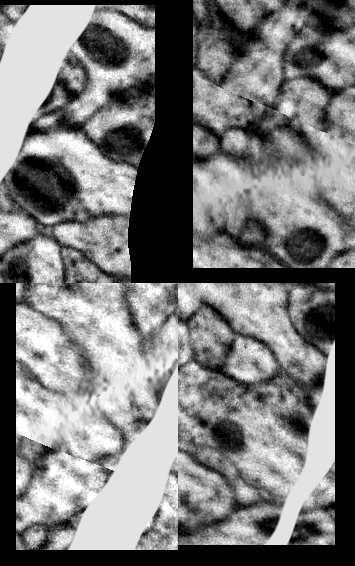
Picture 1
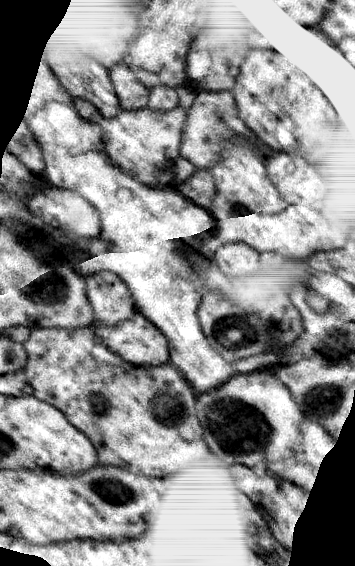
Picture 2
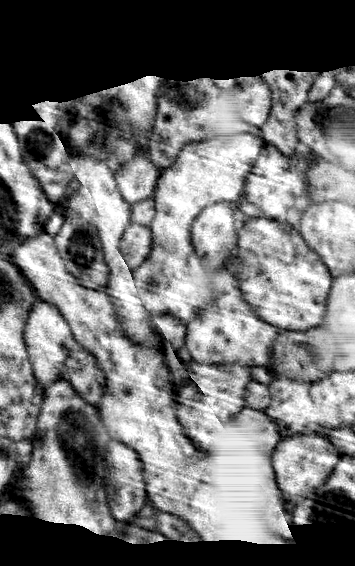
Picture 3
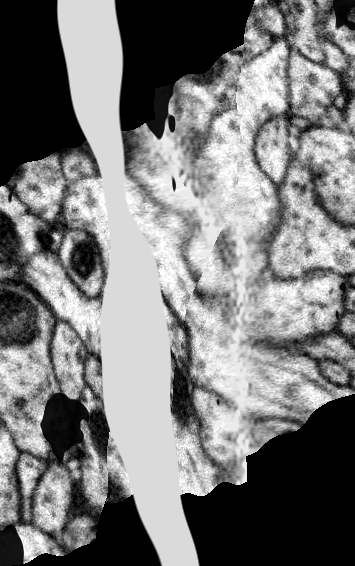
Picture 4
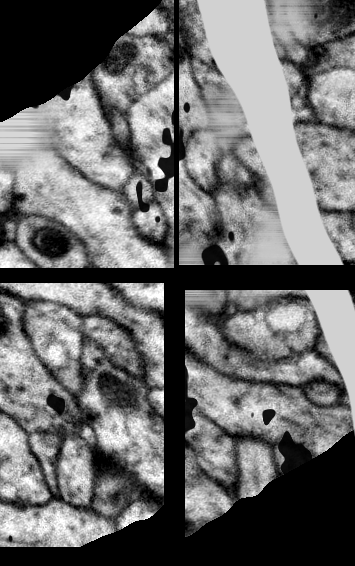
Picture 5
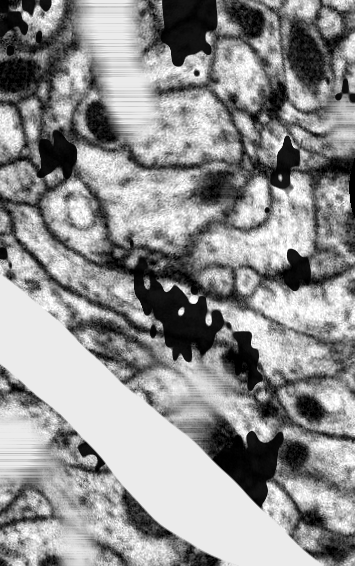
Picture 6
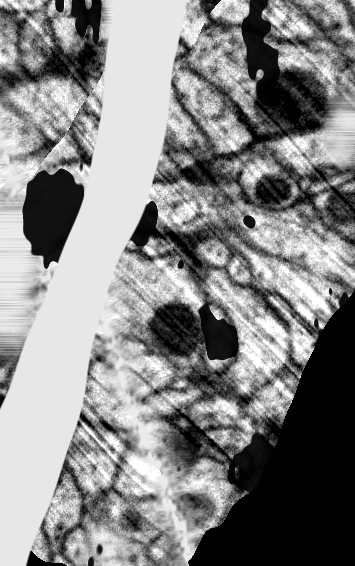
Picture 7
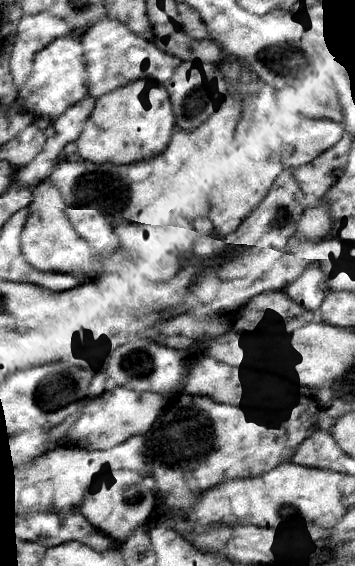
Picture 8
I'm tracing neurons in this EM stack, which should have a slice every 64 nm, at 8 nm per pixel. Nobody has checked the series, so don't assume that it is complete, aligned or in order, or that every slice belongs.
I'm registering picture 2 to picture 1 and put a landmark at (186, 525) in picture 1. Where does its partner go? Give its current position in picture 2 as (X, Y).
(45, 477)

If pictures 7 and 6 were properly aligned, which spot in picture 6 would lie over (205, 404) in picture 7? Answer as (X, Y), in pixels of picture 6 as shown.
(272, 146)

